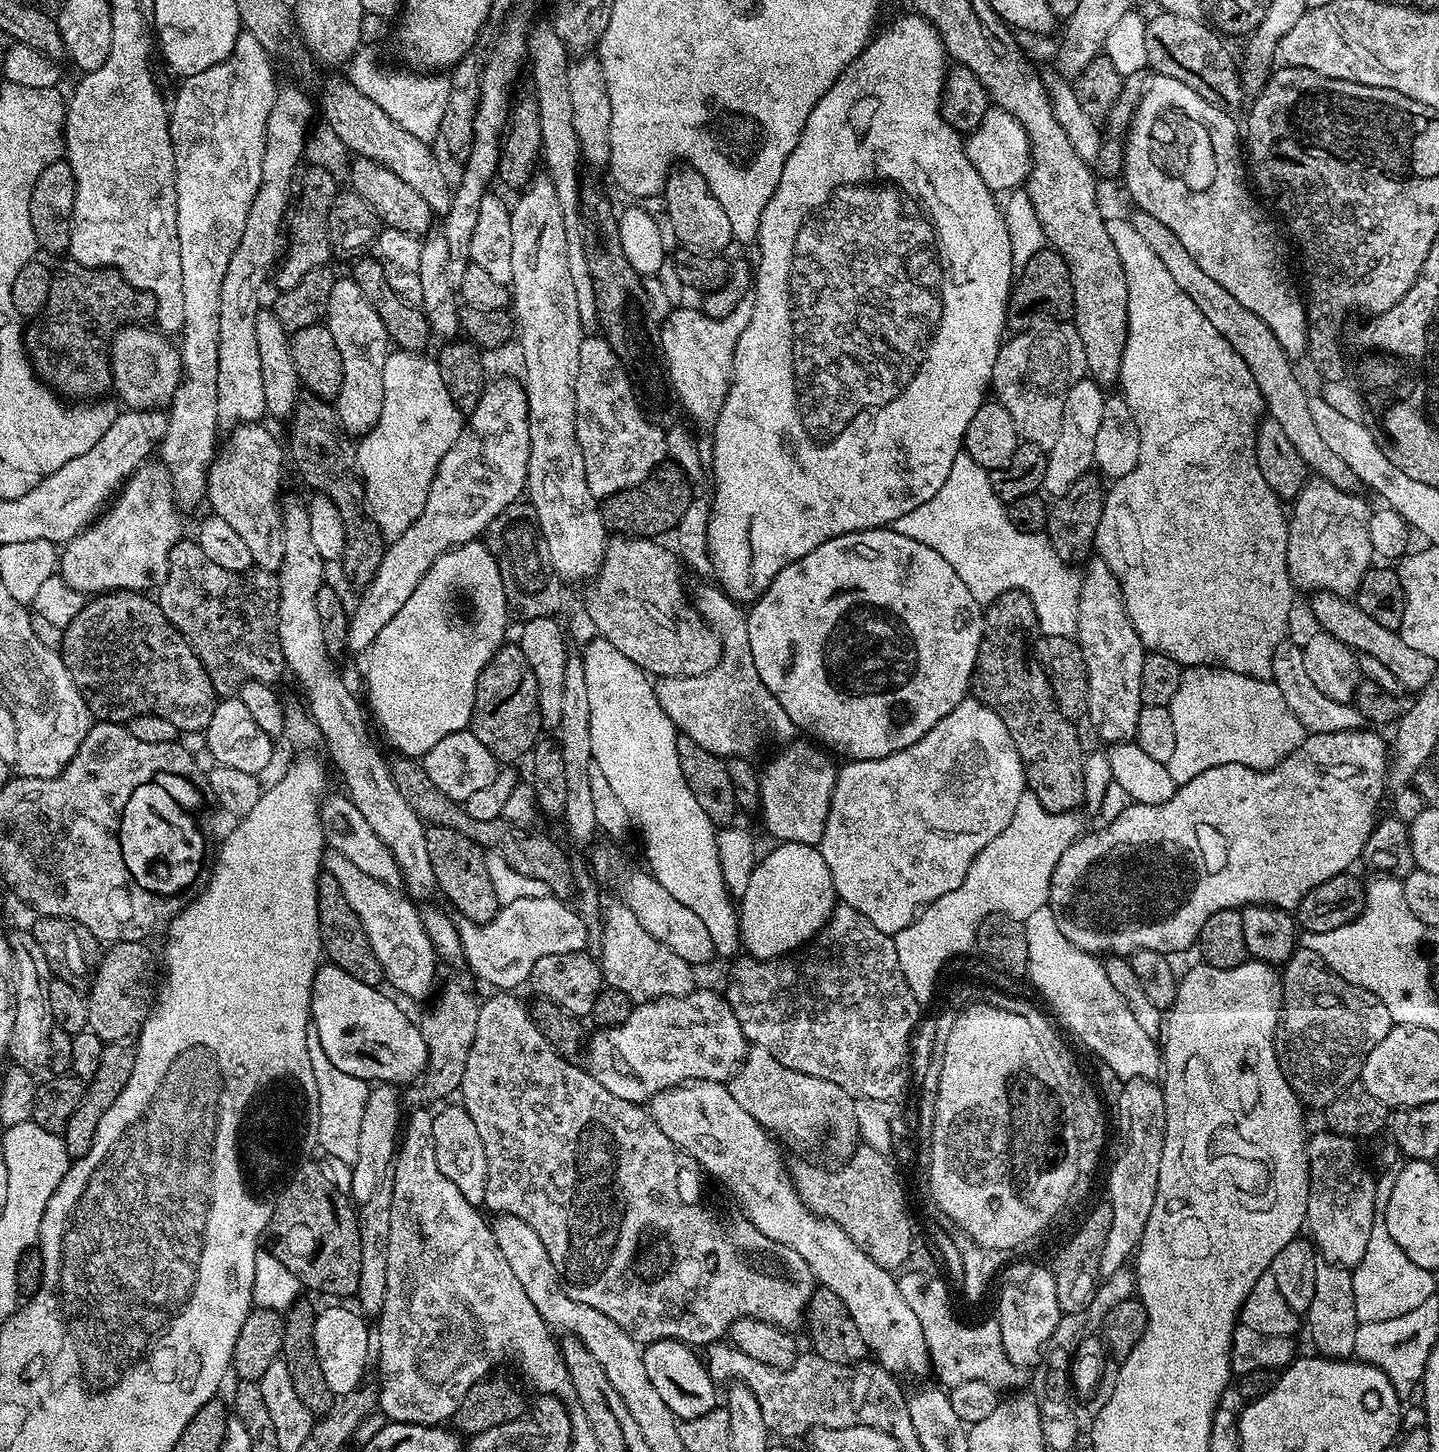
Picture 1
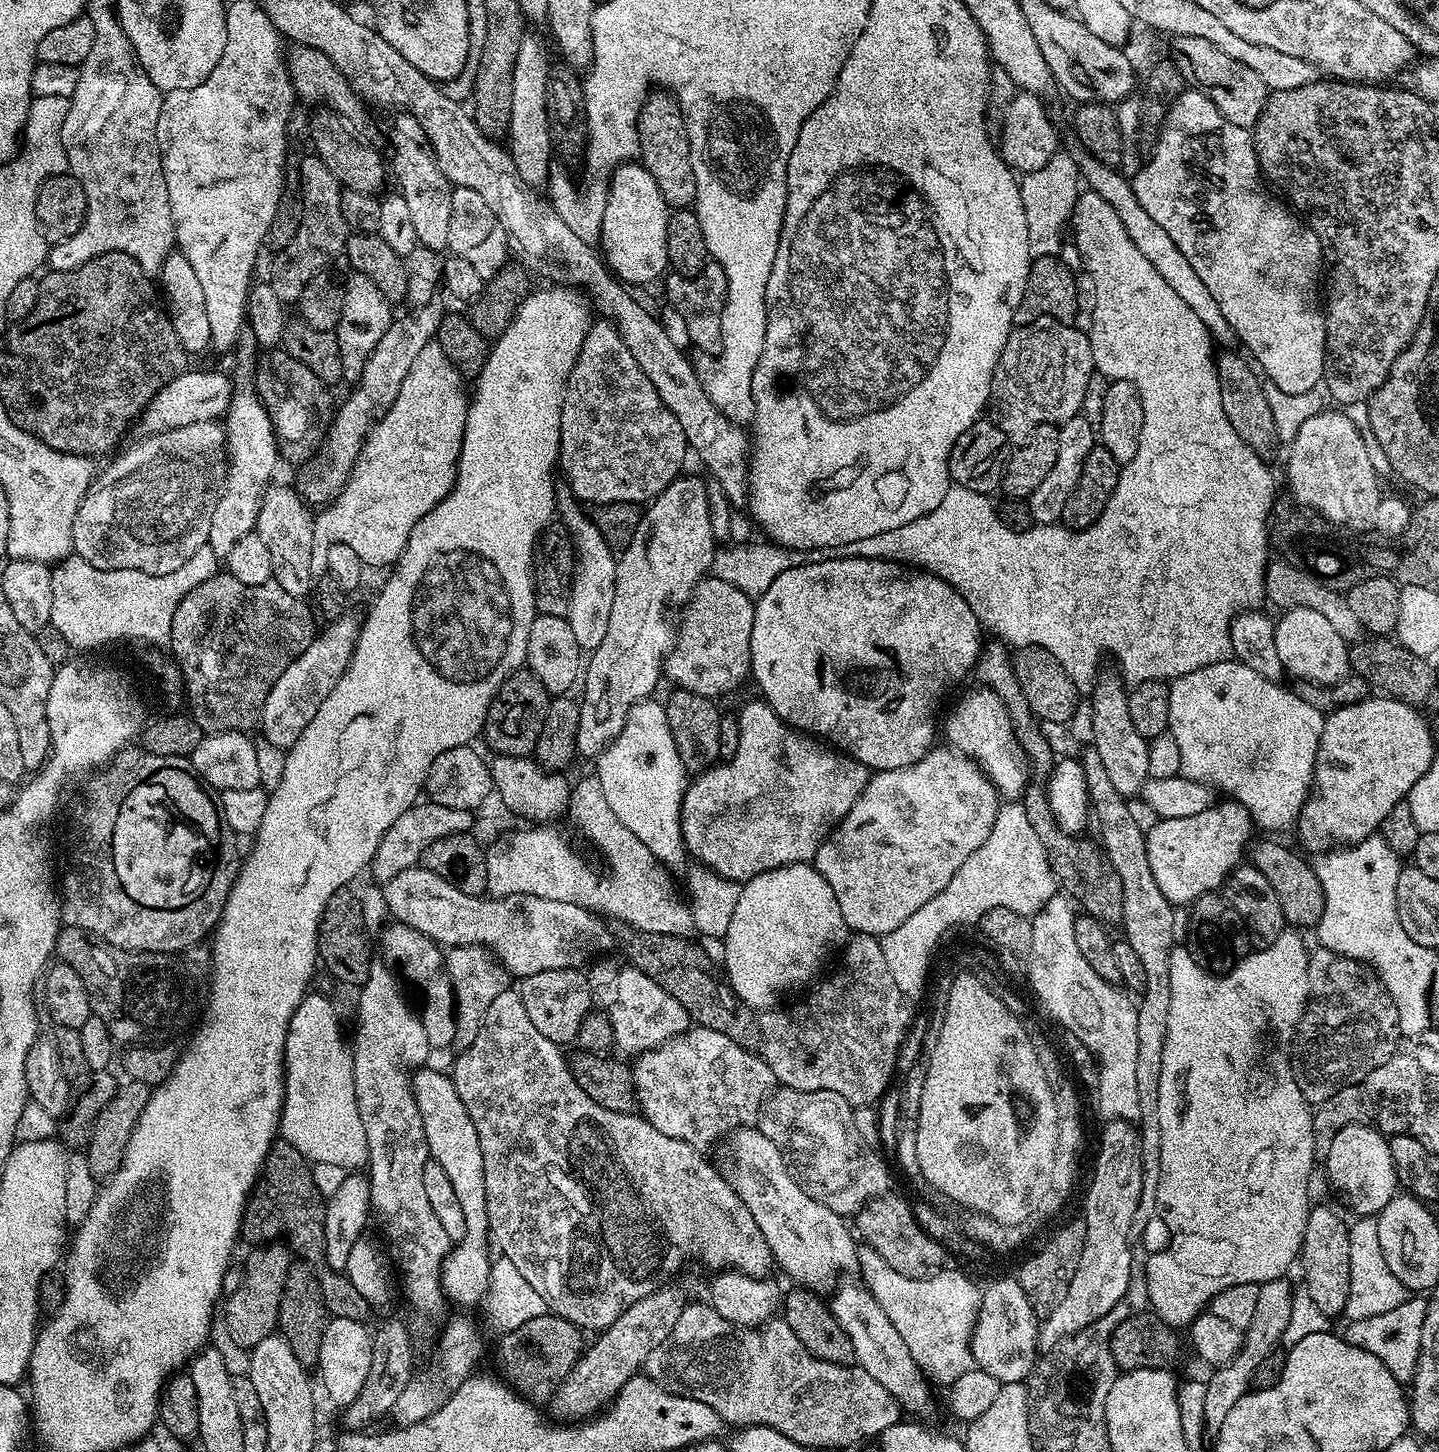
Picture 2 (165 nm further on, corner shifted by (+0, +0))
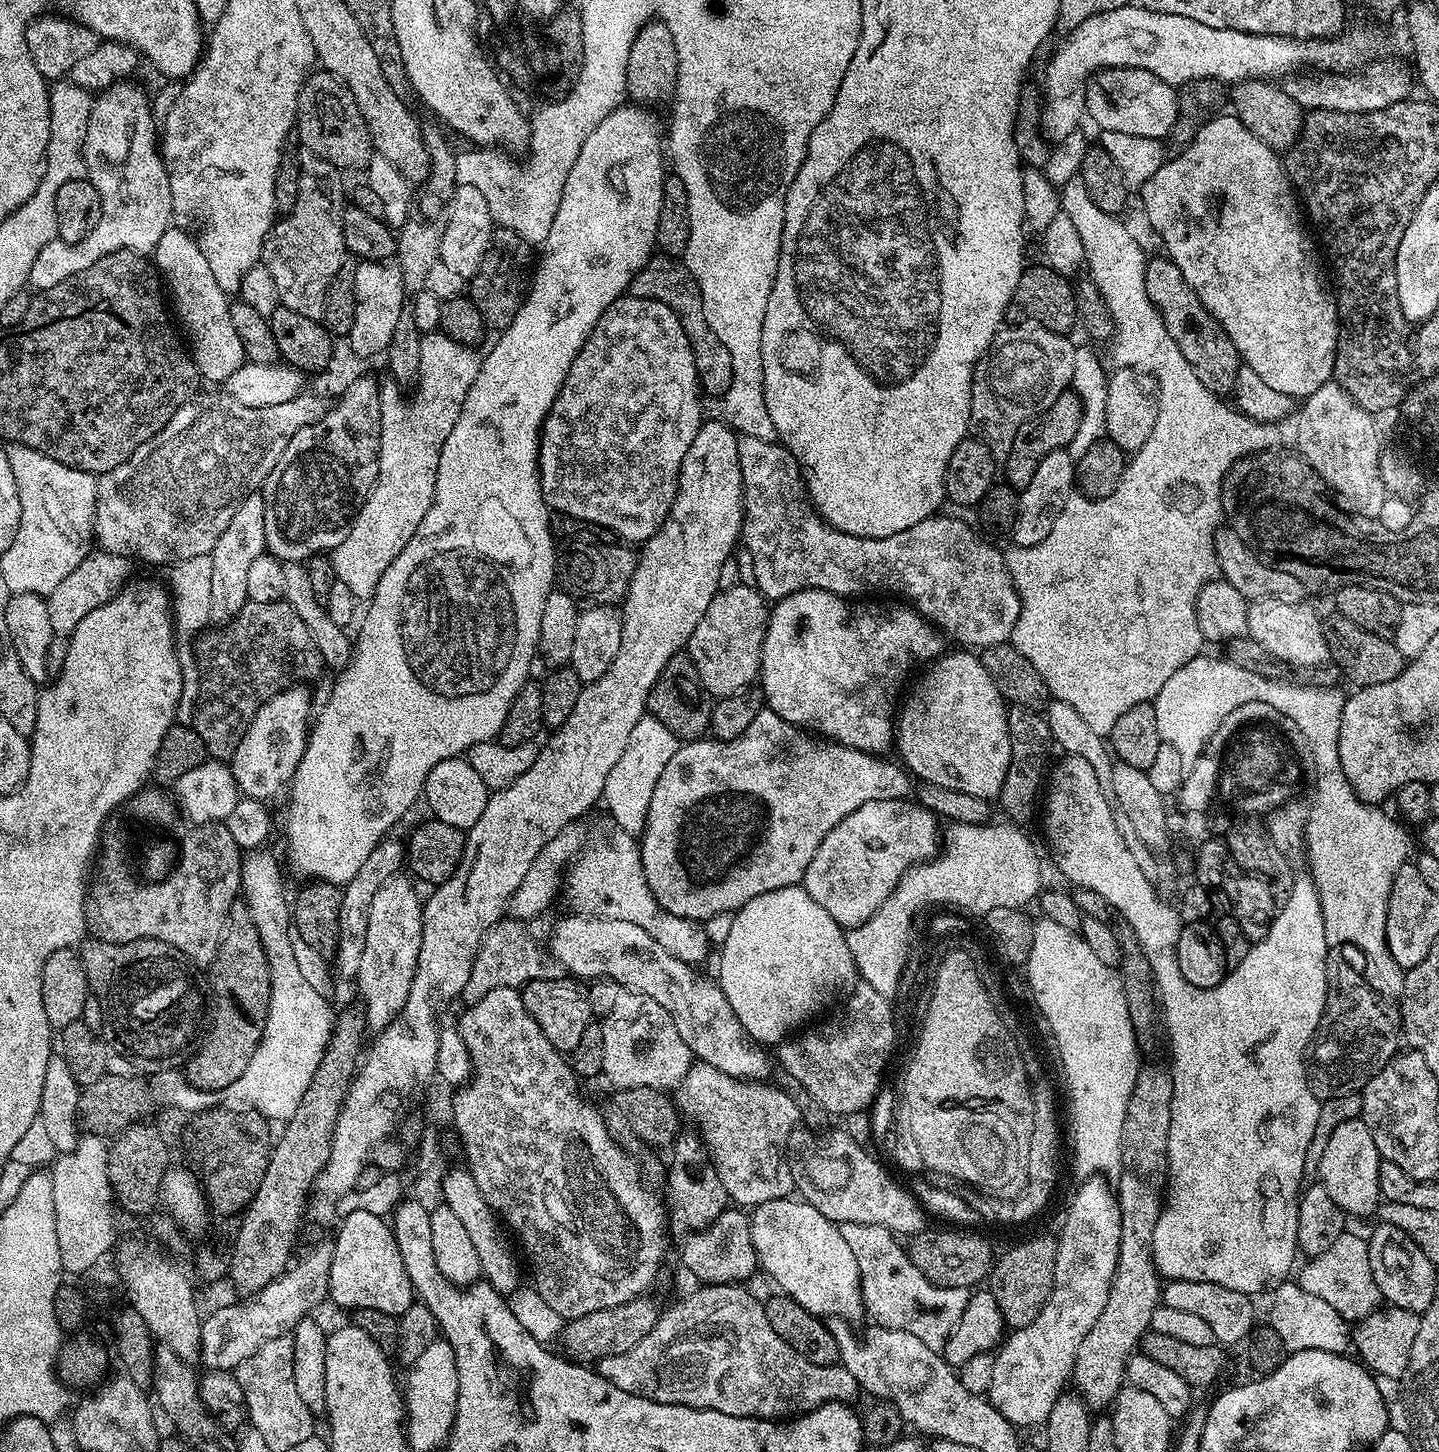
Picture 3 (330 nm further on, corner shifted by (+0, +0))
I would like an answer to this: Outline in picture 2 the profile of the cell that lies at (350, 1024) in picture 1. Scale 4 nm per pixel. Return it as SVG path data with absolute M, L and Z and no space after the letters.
M420 1066L411 1073L412 1093L418 1102L418 1114L422 1114L422 1130L426 1134L429 1157L446 1170L454 1186L454 1194L458 1197L458 1206L462 1206L462 1214L466 1218L466 1228L472 1228L472 1236L480 1236L480 1228L488 1228L488 1211L486 1210L486 1170L482 1170L482 1146L478 1142L478 1130L474 1130L474 1122L470 1114L466 1114L466 1106L462 1106L462 1098L458 1098L458 1090L454 1086L451 1075L447 1071L439 1072L436 1068Z

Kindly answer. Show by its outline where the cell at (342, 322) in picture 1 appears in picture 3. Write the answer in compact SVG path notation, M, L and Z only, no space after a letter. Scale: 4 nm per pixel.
M366 260L355 265L354 278L354 326L350 326L346 343L356 356L376 356L387 353L390 338L394 338L394 326L398 326L398 314L406 303L402 274L396 262Z

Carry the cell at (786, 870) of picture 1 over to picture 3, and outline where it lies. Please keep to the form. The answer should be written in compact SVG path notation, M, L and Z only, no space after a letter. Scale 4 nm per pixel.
M800 884L750 898L750 902L746 902L746 906L739 908L733 915L730 934L719 952L720 989L726 994L734 1014L738 1014L738 1022L744 1027L745 1033L760 1046L776 1046L789 1039L801 1026L819 1017L819 1012L831 1000L839 1001L858 983L858 973L854 958L850 958L845 929L834 922L834 918L830 918L830 914L826 914L818 902L814 902L814 898L810 898L808 891Z

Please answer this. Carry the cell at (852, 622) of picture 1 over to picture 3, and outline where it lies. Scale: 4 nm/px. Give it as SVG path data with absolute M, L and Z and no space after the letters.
M817 588L798 590L775 601L764 631L758 684L764 693L767 711L778 714L778 718L795 724L797 728L811 730L836 744L884 754L894 744L894 717L898 712L900 687L908 671L915 664L924 666L937 659L945 651L946 637L915 607L883 608L880 604L860 603L864 602L853 602Z

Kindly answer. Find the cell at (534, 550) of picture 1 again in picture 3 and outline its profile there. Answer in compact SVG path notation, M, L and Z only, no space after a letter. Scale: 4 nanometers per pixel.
M572 538L565 543L568 544L565 548L563 545L558 556L559 587L580 606L619 605L628 592L630 578L634 578L637 553L620 542L591 544L590 541L588 538Z

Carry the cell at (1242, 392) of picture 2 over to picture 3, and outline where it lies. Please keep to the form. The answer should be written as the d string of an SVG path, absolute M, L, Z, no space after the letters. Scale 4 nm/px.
M1160 254L1147 261L1144 265L1146 274L1146 294L1150 302L1160 312L1162 322L1166 322L1166 330L1170 330L1170 338L1178 342L1178 350L1182 350L1182 355L1186 357L1186 362L1190 362L1190 370L1198 374L1202 381L1202 386L1210 390L1218 397L1224 398L1235 389L1236 376L1239 373L1242 361L1236 352L1234 342L1230 342L1230 334L1222 330L1219 322L1212 317L1210 310L1202 306L1198 294L1182 278L1182 270L1167 255Z

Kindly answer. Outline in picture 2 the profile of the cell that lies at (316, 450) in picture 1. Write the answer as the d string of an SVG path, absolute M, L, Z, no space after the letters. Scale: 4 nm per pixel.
M277 346L259 353L256 361L256 393L264 404L264 409L272 417L272 427L276 430L276 446L293 466L307 463L324 442L329 423L334 415L334 400L329 385L324 384L298 358L290 358L283 347Z

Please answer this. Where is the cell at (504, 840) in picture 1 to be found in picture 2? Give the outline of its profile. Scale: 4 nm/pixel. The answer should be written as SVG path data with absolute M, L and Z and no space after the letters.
M612 920L609 923L613 941L621 948L625 960L631 967L640 969L647 977L653 978L654 982L662 986L674 998L686 1006L689 1017L699 1026L718 1031L720 1034L731 1038L738 1045L748 1051L757 1051L761 1042L760 1023L757 1013L741 1002L734 994L728 978L723 972L723 967L716 963L689 937L678 935L659 934L654 931L638 930L624 920Z

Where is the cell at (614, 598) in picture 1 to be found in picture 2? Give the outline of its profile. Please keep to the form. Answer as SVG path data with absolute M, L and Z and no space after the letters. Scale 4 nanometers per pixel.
M709 574L696 583L692 597L683 605L674 632L674 643L664 660L663 675L673 680L676 688L685 688L694 694L721 698L732 692L752 670L750 630L754 630L753 597L738 586Z

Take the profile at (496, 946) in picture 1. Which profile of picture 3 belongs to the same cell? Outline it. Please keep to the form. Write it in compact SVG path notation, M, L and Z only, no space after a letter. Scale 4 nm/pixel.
M575 915L557 922L550 943L552 956L563 966L565 973L584 982L605 976L620 984L616 986L621 989L654 998L654 1002L674 1018L674 1026L678 1026L682 1042L690 1046L699 1063L714 1066L714 1070L722 1070L722 1074L730 1074L739 1080L760 1082L769 1075L765 1049L754 1046L746 1035L738 1022L738 1014L734 1014L726 994L715 979L707 980L700 970L694 970L693 965L674 958L670 950L658 946L658 942L654 942L642 926L634 926L634 922Z

